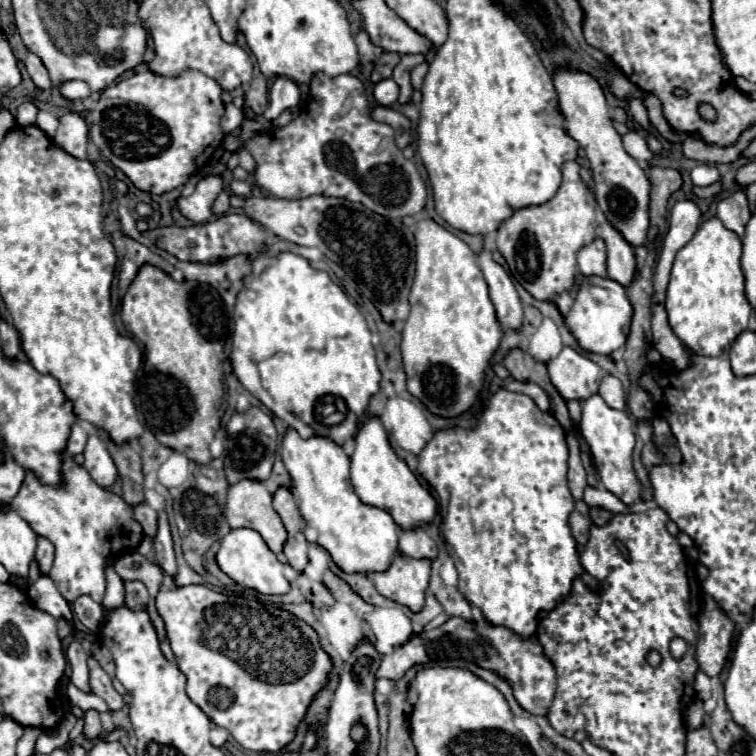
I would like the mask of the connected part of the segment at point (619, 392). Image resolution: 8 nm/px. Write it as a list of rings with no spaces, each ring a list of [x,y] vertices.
[[[605,375],[601,385],[599,385],[599,395],[605,399],[605,403],[613,409],[625,409],[625,393],[623,385],[617,377]]]

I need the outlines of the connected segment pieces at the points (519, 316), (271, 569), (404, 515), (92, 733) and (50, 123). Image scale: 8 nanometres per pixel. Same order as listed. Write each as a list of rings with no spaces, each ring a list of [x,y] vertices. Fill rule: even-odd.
[[[483,247],[477,255],[483,277],[489,285],[489,297],[495,305],[497,319],[503,329],[517,329],[523,321],[523,305],[517,295],[515,285],[511,283],[507,271],[493,259],[491,249]]]
[[[231,529],[221,539],[221,549],[217,553],[217,565],[239,585],[247,585],[263,595],[283,595],[289,591],[289,581],[283,575],[285,565],[267,547],[263,537],[253,529]]]
[[[377,415],[365,417],[361,423],[361,429],[355,435],[355,443],[357,447],[351,457],[351,483],[359,499],[363,503],[389,511],[395,523],[403,529],[431,523],[437,511],[435,497],[415,477],[415,473],[407,467],[407,463],[401,457],[397,457],[395,449],[389,443],[389,435],[387,435],[387,429],[383,427],[381,417]]]
[[[87,711],[85,713],[85,735],[89,737],[89,739],[95,739],[95,737],[99,737],[103,733],[103,729],[101,729],[101,721],[99,721],[99,713],[97,711]]]
[[[39,111],[35,125],[41,127],[41,131],[45,131],[49,137],[53,137],[55,135],[55,129],[57,129],[57,117],[53,117],[47,111]]]

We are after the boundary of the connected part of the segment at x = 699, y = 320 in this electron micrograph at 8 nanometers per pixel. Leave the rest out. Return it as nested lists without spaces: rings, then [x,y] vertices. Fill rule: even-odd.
[[[719,217],[707,219],[697,229],[695,237],[675,255],[665,309],[673,333],[685,347],[699,355],[719,355],[747,329],[753,307],[745,297],[745,277],[739,259],[741,237],[727,229]]]

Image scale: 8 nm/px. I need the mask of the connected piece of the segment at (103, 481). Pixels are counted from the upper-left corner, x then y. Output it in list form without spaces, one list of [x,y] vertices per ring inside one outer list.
[[[91,435],[89,437],[83,455],[85,455],[83,467],[89,471],[89,475],[93,477],[93,481],[97,485],[109,487],[109,485],[115,483],[115,479],[117,479],[117,467],[113,463],[107,447],[99,439],[99,435]]]

